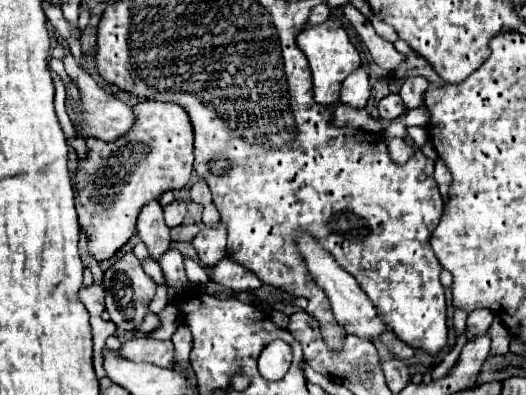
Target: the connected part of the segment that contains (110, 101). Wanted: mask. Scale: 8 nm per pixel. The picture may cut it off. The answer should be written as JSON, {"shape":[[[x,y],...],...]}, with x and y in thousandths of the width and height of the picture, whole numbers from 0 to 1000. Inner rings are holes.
{"shape":[[[105,81],[105,101],[124,122],[124,147],[120,147],[124,182],[131,187],[131,197],[139,197],[146,208],[150,238],[154,238],[150,258],[146,258],[146,299],[143,299],[143,324],[150,319],[146,339],[162,334],[165,344],[188,349],[188,354],[200,354],[200,359],[211,359],[211,354],[241,339],[245,324],[249,324],[249,314],[253,314],[253,278],[249,278],[249,268],[241,268],[238,258],[215,248],[215,238],[203,238],[196,223],[188,223],[181,213],[181,203],[165,182],[158,182],[150,172],[150,162],[143,157],[143,147],[139,147],[139,137],[131,127],[131,111],[124,106],[124,96],[112,81]]]}

